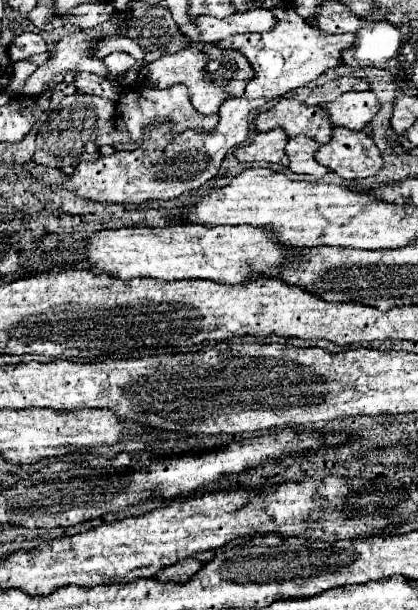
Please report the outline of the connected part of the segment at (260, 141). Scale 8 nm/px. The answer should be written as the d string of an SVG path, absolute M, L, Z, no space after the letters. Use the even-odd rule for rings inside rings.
M272 129L268 133L258 133L252 143L248 145L240 145L234 155L238 161L246 163L246 161L270 161L270 163L282 163L284 167L288 167L288 159L286 159L286 141L288 135L282 129Z

